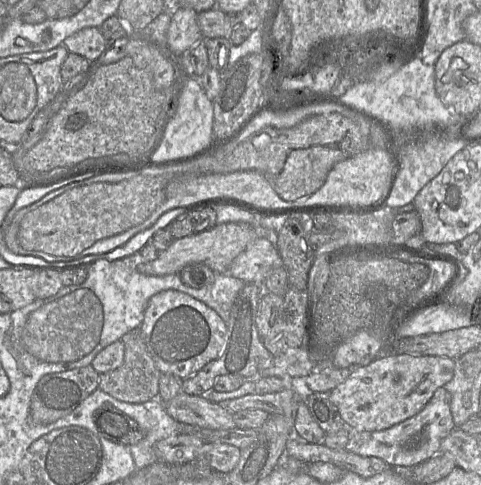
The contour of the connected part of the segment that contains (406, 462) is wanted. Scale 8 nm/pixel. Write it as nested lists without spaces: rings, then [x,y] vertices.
[[[439,387],[425,407],[414,416],[380,431],[351,431],[345,449],[361,456],[378,457],[390,467],[417,465],[440,452],[442,440],[455,429],[450,404],[451,394],[445,387]]]

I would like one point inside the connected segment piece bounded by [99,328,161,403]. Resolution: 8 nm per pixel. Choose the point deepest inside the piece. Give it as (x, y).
(137, 380)

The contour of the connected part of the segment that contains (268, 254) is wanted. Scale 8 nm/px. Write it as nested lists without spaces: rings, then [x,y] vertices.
[[[267,237],[252,241],[233,261],[229,274],[245,283],[262,285],[271,271],[282,265],[276,245]]]

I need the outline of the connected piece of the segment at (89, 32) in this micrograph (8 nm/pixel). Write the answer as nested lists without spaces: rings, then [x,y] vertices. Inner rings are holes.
[[[86,27],[63,41],[69,53],[85,57],[91,63],[100,62],[106,58],[111,50],[103,34],[97,27]]]

